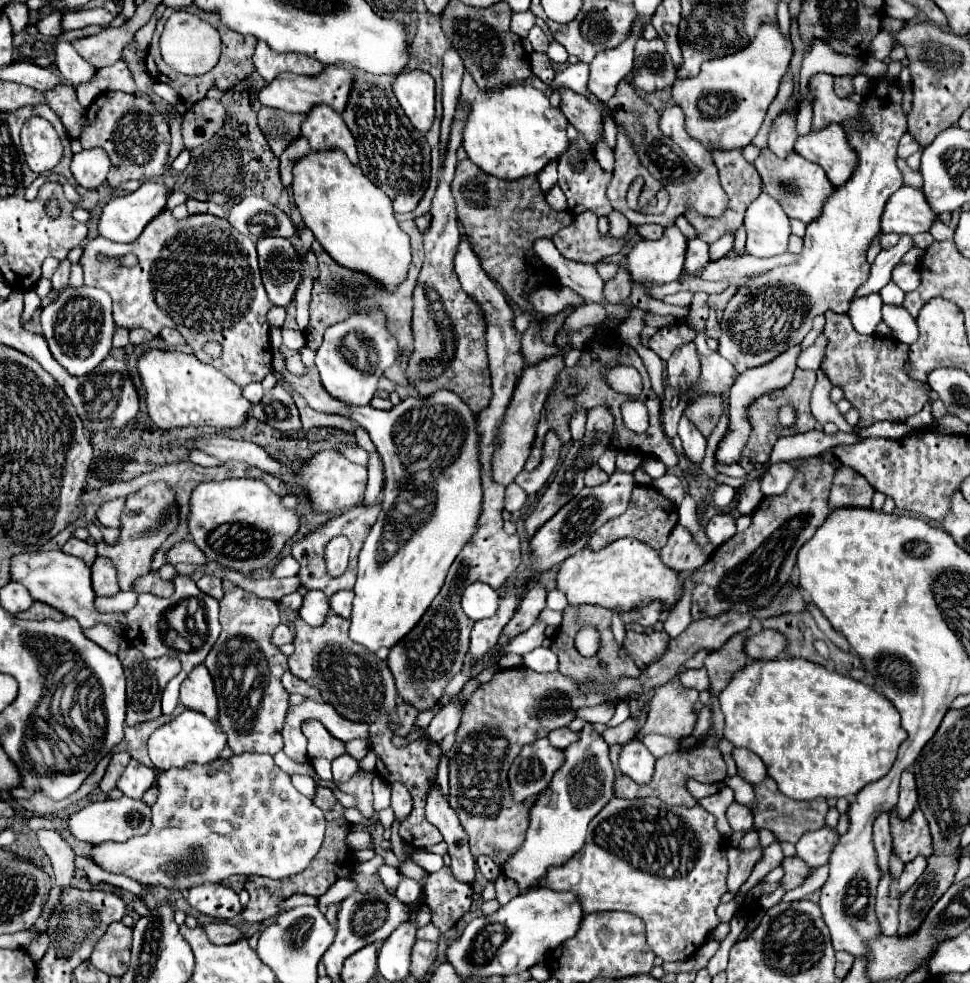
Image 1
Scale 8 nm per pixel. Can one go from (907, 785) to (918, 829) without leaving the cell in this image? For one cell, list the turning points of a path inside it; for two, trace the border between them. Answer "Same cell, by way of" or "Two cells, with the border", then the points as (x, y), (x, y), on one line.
Two cells, with the border (895, 811), (900, 820), (908, 820), (908, 818), (918, 808)

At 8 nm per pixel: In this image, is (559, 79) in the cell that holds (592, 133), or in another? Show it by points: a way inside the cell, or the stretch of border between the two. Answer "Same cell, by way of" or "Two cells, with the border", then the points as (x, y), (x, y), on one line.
Two cells, with the border (557, 90), (561, 87), (569, 88), (570, 90), (577, 92), (578, 94), (584, 95), (589, 101), (592, 101), (592, 104), (597, 104), (605, 107)

